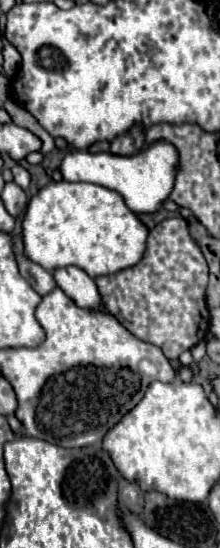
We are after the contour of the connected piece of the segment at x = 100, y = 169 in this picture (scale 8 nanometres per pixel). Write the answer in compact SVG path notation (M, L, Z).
M156 140L134 156L72 150L62 158L60 172L66 182L90 182L118 192L134 214L154 214L172 194L178 174L178 150L168 140Z

